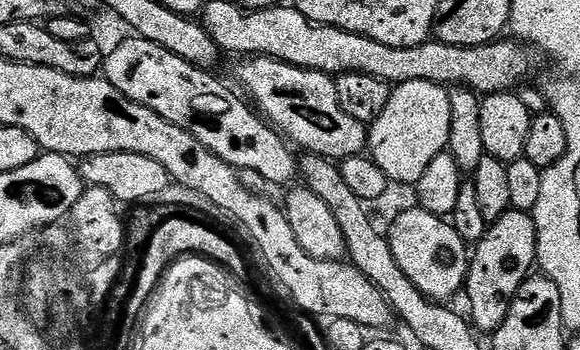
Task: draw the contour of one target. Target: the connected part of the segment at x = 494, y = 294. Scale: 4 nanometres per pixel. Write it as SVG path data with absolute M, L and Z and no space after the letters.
M511 209L486 226L484 237L476 243L469 259L468 278L463 288L463 295L469 298L468 318L478 332L492 333L507 321L511 300L530 278L536 261L537 230L530 212Z

